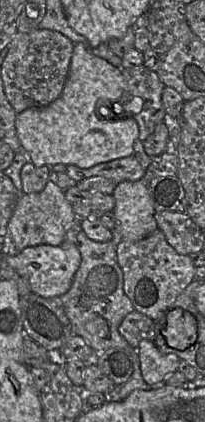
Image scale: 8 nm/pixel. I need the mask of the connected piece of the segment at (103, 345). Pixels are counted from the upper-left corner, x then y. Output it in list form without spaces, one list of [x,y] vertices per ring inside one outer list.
[[[80,231],[77,236],[77,247],[81,254],[81,263],[75,273],[70,289],[60,296],[65,313],[72,325],[73,334],[81,336],[95,351],[102,352],[109,348],[120,348],[129,351],[134,361],[134,371],[130,379],[115,386],[109,392],[103,393],[106,402],[124,400],[134,390],[148,390],[158,388],[164,383],[147,384],[141,374],[137,349],[130,346],[119,333],[119,325],[123,318],[132,312],[134,306],[124,292],[123,272],[117,261],[116,246],[113,242],[97,242]]]

